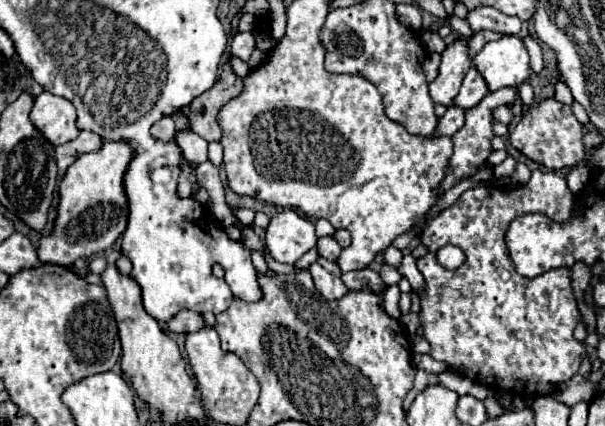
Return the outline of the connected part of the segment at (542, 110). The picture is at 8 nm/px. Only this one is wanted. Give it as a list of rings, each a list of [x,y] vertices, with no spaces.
[[[547,98],[525,110],[521,122],[509,132],[509,142],[533,162],[545,166],[547,170],[561,170],[579,164],[585,158],[583,150],[583,126],[577,122],[571,106]]]

